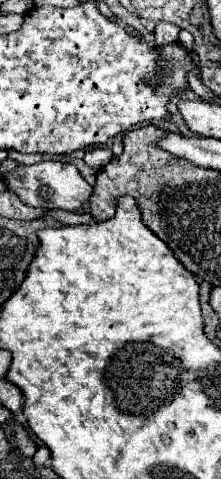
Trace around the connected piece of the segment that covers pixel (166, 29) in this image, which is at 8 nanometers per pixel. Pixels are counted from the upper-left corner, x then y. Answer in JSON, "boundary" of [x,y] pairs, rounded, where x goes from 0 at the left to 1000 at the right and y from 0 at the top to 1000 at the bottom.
{"boundary":[[[719,46],[701,54],[701,92],[710,96],[747,96],[747,92],[783,92],[810,75],[810,54],[765,50],[765,46]]]}

